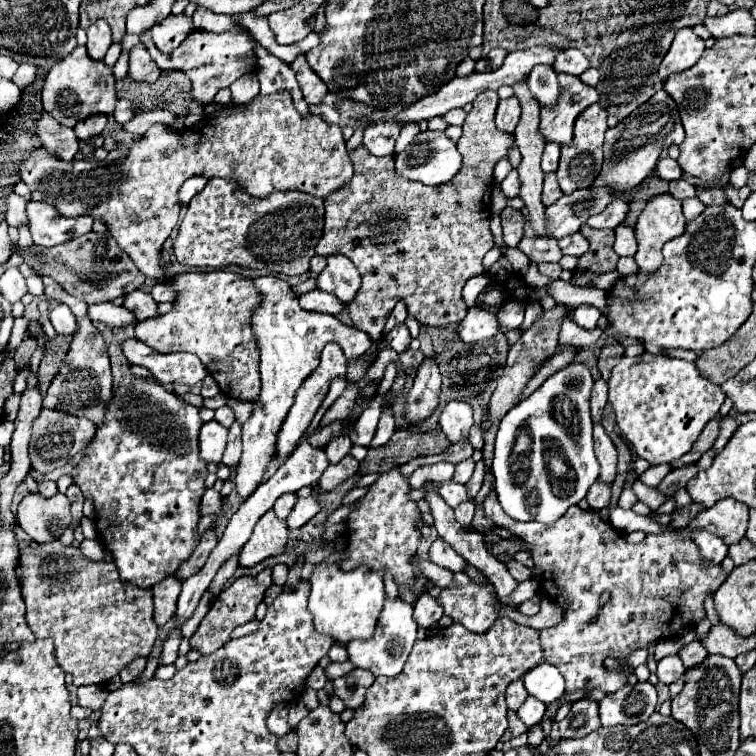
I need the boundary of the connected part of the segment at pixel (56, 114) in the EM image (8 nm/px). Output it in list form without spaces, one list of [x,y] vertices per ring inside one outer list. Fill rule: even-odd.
[[[77,46],[73,54],[59,60],[49,74],[45,76],[43,86],[43,108],[51,112],[55,120],[73,128],[79,120],[85,120],[91,114],[113,114],[117,104],[115,96],[115,78],[113,70],[105,62],[95,62],[89,58],[85,46]]]

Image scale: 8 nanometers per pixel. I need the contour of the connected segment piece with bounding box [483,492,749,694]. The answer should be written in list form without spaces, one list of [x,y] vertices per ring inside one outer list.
[[[491,492],[491,496],[485,500],[485,514],[493,518],[497,526],[503,526],[511,532],[515,532],[523,542],[527,542],[529,552],[533,556],[535,566],[543,572],[541,574],[541,588],[547,592],[549,598],[553,598],[563,608],[563,622],[555,628],[541,630],[541,644],[545,652],[545,660],[559,668],[559,672],[565,678],[567,690],[593,690],[603,688],[607,694],[617,692],[625,682],[627,676],[621,672],[611,672],[603,666],[603,660],[607,656],[617,658],[619,662],[629,656],[635,648],[647,648],[649,644],[657,642],[659,638],[673,638],[683,628],[697,626],[701,620],[705,620],[705,598],[713,596],[717,588],[727,580],[727,572],[721,564],[707,564],[707,560],[701,558],[699,546],[693,542],[691,532],[695,530],[711,530],[727,544],[739,542],[747,532],[747,520],[749,520],[749,506],[725,498],[719,504],[703,510],[687,528],[677,532],[663,532],[663,534],[647,534],[643,542],[629,544],[625,536],[615,530],[609,522],[605,522],[595,510],[581,510],[579,506],[571,506],[565,516],[561,516],[555,524],[539,524],[539,522],[515,522],[511,520],[499,500],[497,494]]]

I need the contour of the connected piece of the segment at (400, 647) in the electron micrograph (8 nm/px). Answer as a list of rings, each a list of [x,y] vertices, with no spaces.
[[[385,598],[383,610],[379,614],[379,622],[375,626],[375,634],[367,640],[351,640],[347,644],[349,660],[357,668],[367,668],[375,676],[397,676],[403,670],[403,664],[417,640],[417,624],[413,620],[413,604],[401,598]]]

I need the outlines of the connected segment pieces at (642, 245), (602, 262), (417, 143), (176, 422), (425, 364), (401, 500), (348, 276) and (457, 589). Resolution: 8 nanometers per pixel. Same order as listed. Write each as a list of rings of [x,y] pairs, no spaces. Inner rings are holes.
[[[669,194],[651,198],[635,226],[639,242],[635,262],[639,270],[655,274],[663,264],[661,254],[663,244],[667,240],[681,236],[683,232],[685,232],[685,216],[681,212],[681,202]]]
[[[583,226],[579,232],[589,240],[589,250],[579,258],[577,268],[573,270],[573,284],[575,286],[593,286],[593,280],[603,274],[611,272],[617,266],[619,256],[613,252],[613,230],[595,230]]]
[[[431,130],[419,132],[415,136],[415,140],[407,146],[405,152],[395,154],[395,160],[397,160],[395,168],[397,168],[399,176],[409,178],[409,180],[419,180],[429,186],[439,186],[439,184],[449,182],[461,170],[461,164],[463,164],[463,158],[461,158],[455,142],[449,140],[445,136],[445,132],[431,132]]]
[[[123,376],[117,384],[117,392],[113,392],[109,404],[107,404],[107,412],[105,418],[97,424],[97,432],[95,438],[89,442],[89,446],[85,448],[83,458],[79,460],[79,464],[73,470],[73,484],[77,484],[83,492],[85,498],[91,498],[95,504],[95,526],[97,526],[97,538],[101,540],[103,548],[107,552],[111,552],[113,562],[119,570],[119,576],[123,582],[135,584],[139,588],[151,588],[157,582],[165,580],[167,576],[175,576],[175,572],[179,570],[179,566],[191,558],[193,550],[199,544],[199,532],[197,532],[197,524],[199,524],[199,502],[201,496],[205,494],[205,478],[207,478],[207,462],[199,458],[199,430],[203,426],[203,420],[199,416],[199,410],[191,404],[187,404],[185,400],[181,400],[177,394],[165,390],[161,384],[157,384],[151,378],[137,378],[137,376]]]
[[[425,358],[417,368],[417,376],[413,388],[409,390],[411,408],[407,410],[407,418],[411,422],[421,422],[433,414],[439,404],[439,388],[441,388],[441,374],[435,358]]]
[[[397,468],[383,472],[379,480],[369,488],[367,496],[359,500],[357,510],[353,510],[347,518],[347,526],[351,530],[351,542],[347,544],[349,558],[341,562],[343,570],[369,566],[373,572],[385,574],[389,570],[395,576],[397,586],[413,584],[413,556],[417,552],[421,532],[415,528],[415,522],[421,520],[421,512],[417,504],[409,498],[407,478],[399,474]]]
[[[335,254],[327,256],[327,260],[327,268],[317,278],[317,288],[323,292],[331,292],[343,304],[349,304],[361,286],[361,276],[347,256]]]
[[[465,572],[453,576],[453,582],[441,590],[437,602],[443,606],[445,614],[453,622],[463,624],[469,632],[483,634],[495,620],[497,612],[497,592],[489,580],[475,582]]]

